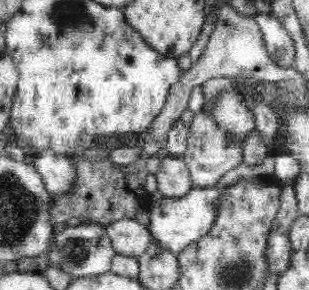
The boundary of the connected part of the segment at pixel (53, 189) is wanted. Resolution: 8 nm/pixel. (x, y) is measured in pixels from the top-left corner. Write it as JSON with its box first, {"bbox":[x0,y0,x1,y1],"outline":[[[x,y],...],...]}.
{"bbox":[33,150,76,196],"outline":[[[50,150],[34,152],[33,164],[52,195],[65,196],[71,192],[76,181],[76,170],[71,156]]]}

